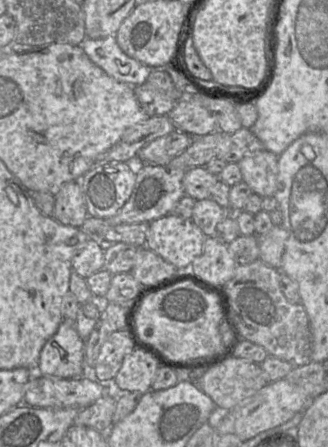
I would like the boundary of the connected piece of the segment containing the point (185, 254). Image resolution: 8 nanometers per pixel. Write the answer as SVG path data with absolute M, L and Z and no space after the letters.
M170 213L149 223L146 246L184 272L201 253L205 239L191 218Z

